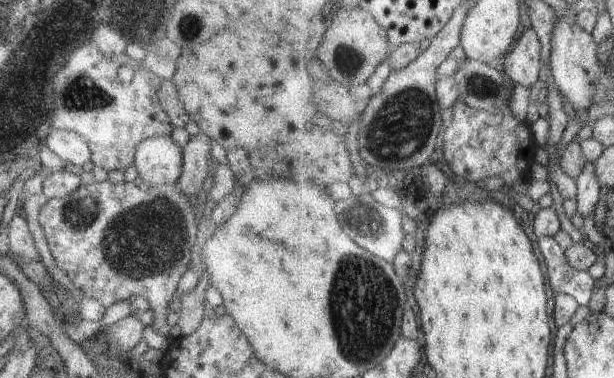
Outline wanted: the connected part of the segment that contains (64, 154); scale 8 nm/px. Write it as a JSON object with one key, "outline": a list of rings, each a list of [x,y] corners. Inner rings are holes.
{"outline":[[[51,129],[44,140],[44,145],[68,165],[82,166],[86,161],[90,161],[90,147],[77,133],[63,129]]]}

